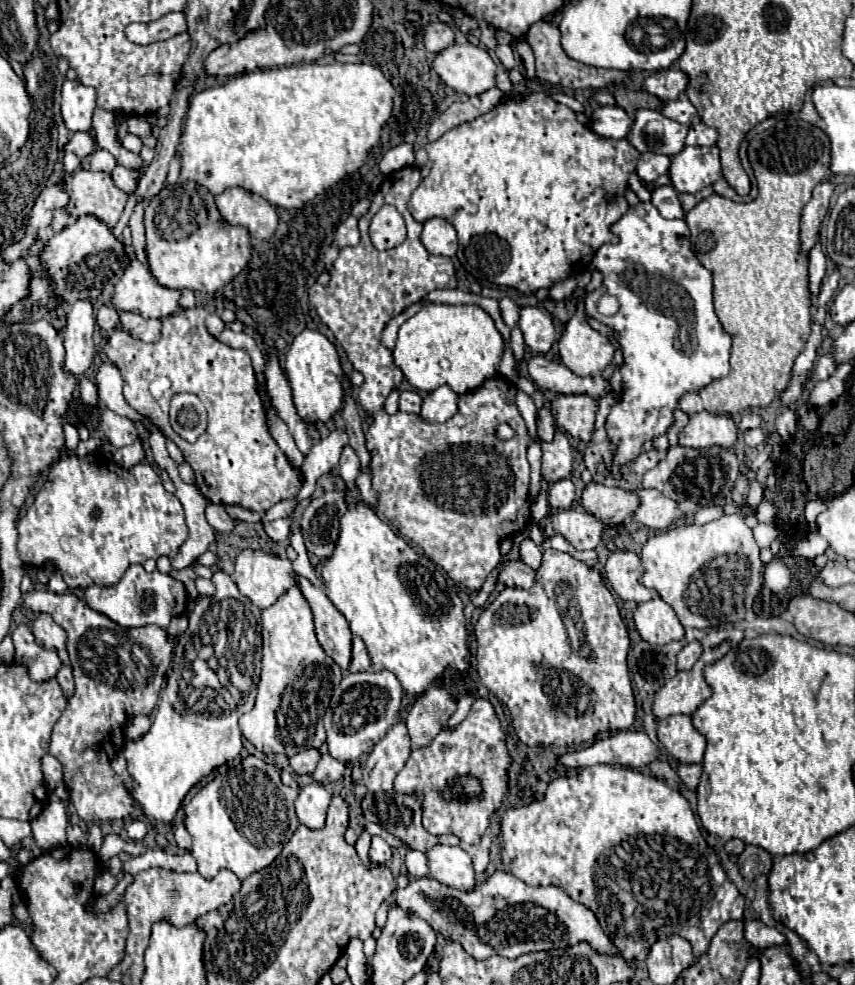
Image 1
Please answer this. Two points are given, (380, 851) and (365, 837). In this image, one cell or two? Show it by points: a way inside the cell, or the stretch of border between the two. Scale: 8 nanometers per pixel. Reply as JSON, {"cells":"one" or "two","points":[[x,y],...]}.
{"cells":"two","points":[[373,836],[373,838],[371,839],[369,857],[376,866]]}

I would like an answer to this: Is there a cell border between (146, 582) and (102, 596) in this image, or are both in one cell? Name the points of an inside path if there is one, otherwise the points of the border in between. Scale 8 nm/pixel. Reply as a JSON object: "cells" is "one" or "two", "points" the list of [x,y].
{"cells":"one","points":[[144,583],[139,595],[131,595]]}

